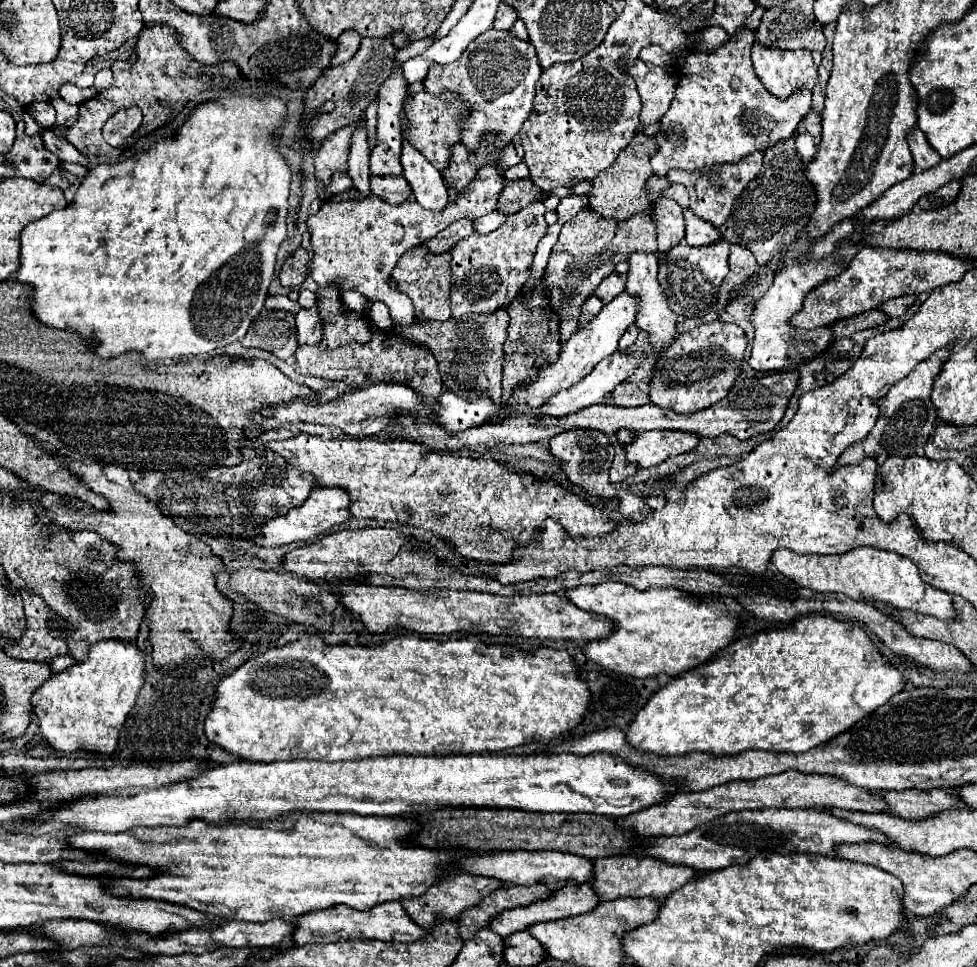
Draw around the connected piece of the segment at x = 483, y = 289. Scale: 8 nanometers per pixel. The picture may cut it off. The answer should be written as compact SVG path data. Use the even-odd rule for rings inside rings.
M530 203L518 213L510 215L508 221L488 235L474 233L458 241L450 255L450 267L454 277L454 287L450 293L452 299L452 317L462 317L468 313L488 315L498 307L508 305L516 293L522 289L524 281L532 275L532 259L536 255L536 245L548 233L548 223L544 221L544 205ZM480 279L480 281L478 281Z

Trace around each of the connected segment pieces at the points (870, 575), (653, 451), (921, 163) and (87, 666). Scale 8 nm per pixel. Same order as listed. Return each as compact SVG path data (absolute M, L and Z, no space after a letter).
M856 547L840 555L800 555L790 549L778 549L772 555L772 563L780 569L782 575L792 579L794 583L818 593L844 593L852 599L874 605L876 609L888 605L896 611L918 611L924 615L938 617L942 621L958 617L952 597L924 583L918 575L916 565L910 559L892 551Z
M642 431L636 433L632 443L626 445L628 463L634 461L638 467L652 467L668 457L688 453L698 445L700 437L696 433L684 431Z
M914 127L910 133L908 133L908 145L910 145L910 151L912 151L912 157L914 157L914 165L920 167L920 169L930 169L930 167L936 167L942 159L940 155L928 145L924 133Z
M98 641L90 647L90 655L82 663L54 673L32 695L38 725L56 751L96 751L114 753L120 727L126 721L146 677L146 651L136 641Z

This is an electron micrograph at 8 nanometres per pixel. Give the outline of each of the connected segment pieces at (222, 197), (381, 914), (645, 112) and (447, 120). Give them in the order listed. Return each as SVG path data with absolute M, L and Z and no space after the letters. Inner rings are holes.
M230 93L228 97L214 99L208 103L198 103L186 121L176 129L174 135L162 137L156 145L146 151L138 151L120 163L104 163L94 167L76 191L74 201L60 211L54 211L22 229L22 253L18 281L34 285L34 305L32 313L48 327L58 327L66 331L76 331L82 339L92 341L94 351L104 357L118 357L126 351L140 351L148 361L180 359L186 355L206 355L220 347L226 347L242 339L252 323L252 319L262 311L268 299L268 285L274 277L276 253L286 239L286 217L288 217L288 195L292 171L286 159L278 153L276 131L286 121L286 103L276 95L246 97L240 93Z
M398 901L374 905L368 911L356 911L356 909L348 909L348 905L338 905L336 909L326 909L324 913L304 913L304 917L296 917L294 921L296 921L296 933L292 933L290 939L296 945L332 943L344 939L378 939L378 941L410 943L428 933L410 921L410 917L406 915L406 911Z
M636 59L634 65L628 67L628 75L634 77L634 81L638 83L636 87L642 97L640 125L648 127L650 123L656 123L670 107L676 85L674 69L654 67Z
M426 91L414 93L406 99L404 103L408 119L410 119L410 127L408 127L408 139L412 141L412 145L426 155L426 159L438 169L446 169L448 161L450 161L450 147L454 143L460 141L460 127L458 127L458 119L466 113L466 105L462 99L458 99L452 93L444 93L444 95L430 95Z

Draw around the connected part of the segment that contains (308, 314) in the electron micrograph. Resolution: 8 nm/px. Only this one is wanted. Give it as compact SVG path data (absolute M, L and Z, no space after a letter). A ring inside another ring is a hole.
M316 305L312 309L300 309L296 313L296 327L298 327L298 341L300 343L316 343L322 339L324 319L320 317L320 309Z

